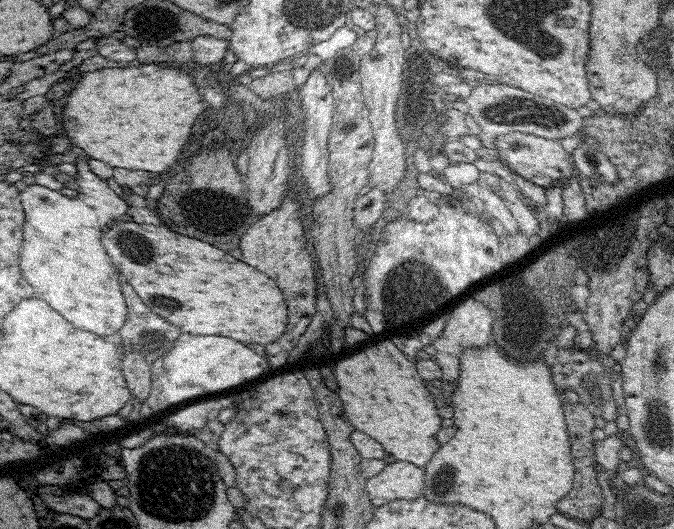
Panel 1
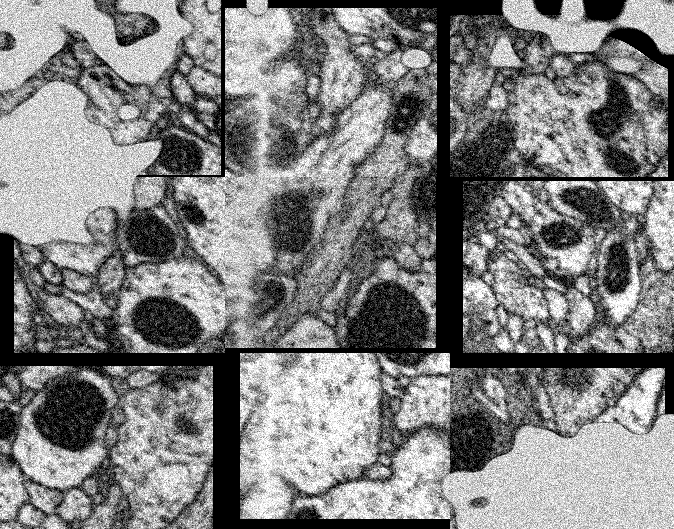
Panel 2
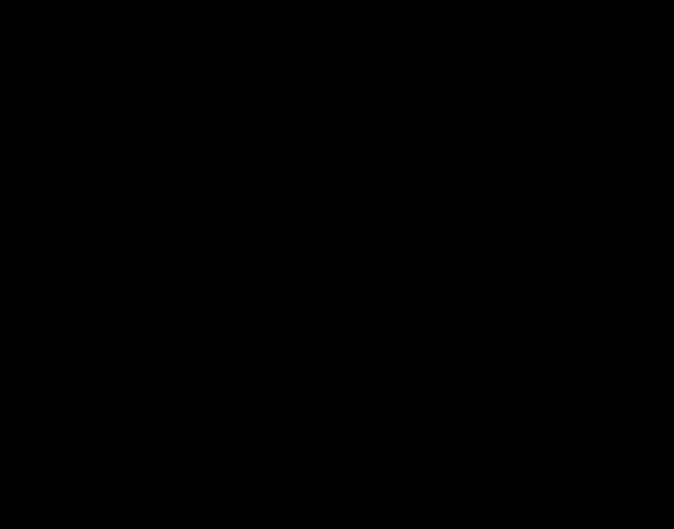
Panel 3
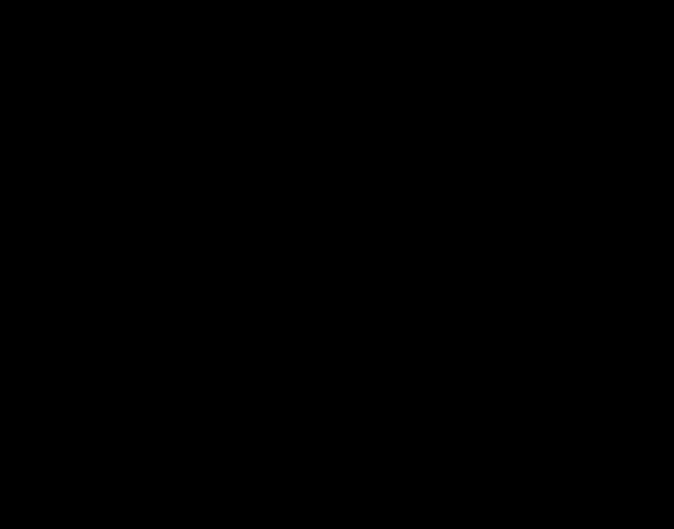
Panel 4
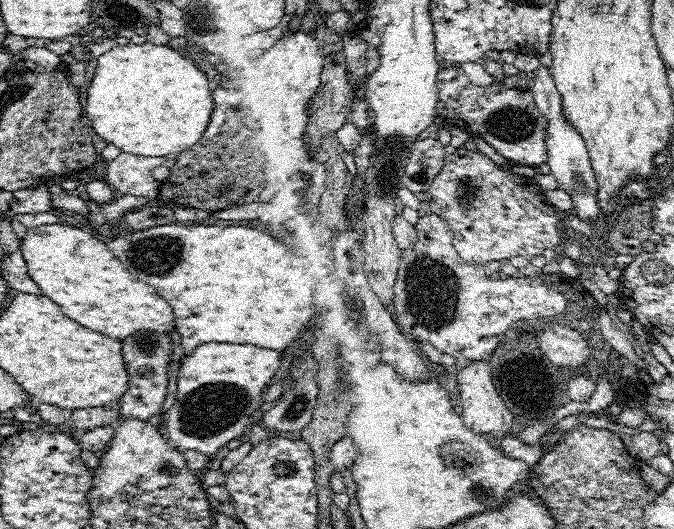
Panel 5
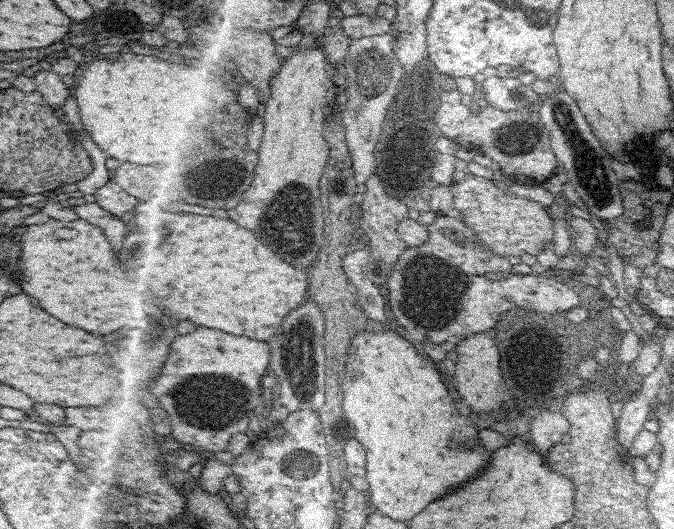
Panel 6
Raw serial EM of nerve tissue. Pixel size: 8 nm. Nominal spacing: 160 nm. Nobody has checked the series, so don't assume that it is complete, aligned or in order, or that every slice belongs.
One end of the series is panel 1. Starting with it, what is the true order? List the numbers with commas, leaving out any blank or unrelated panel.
1, 2, 6, 5

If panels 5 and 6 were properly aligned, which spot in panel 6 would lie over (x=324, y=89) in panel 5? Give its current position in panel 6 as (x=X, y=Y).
(x=331, y=93)

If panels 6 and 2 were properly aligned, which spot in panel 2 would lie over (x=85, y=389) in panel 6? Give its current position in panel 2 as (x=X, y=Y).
(x=81, y=258)

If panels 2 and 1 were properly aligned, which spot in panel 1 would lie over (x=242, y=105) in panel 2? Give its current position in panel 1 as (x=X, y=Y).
(x=173, y=177)

